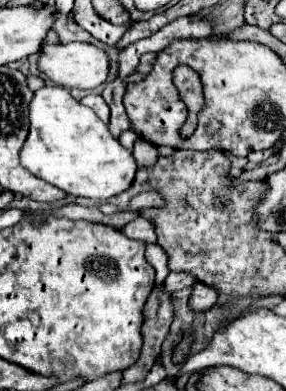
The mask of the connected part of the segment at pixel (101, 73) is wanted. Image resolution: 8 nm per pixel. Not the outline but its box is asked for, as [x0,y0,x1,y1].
[38,43,108,89]

